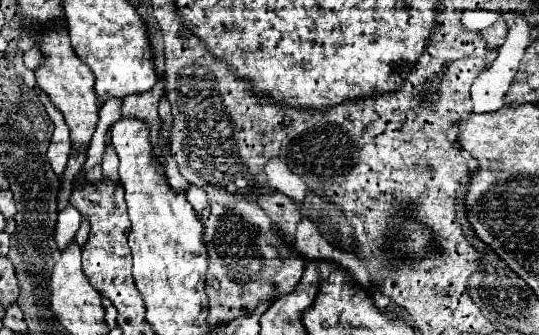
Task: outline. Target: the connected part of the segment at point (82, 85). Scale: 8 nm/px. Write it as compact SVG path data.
M64 27L48 29L44 33L44 37L40 39L40 49L46 53L46 59L36 69L36 81L38 81L40 89L50 97L54 107L64 115L64 121L70 127L72 153L86 151L92 141L92 135L96 131L98 113L100 113L98 97L94 91L94 75L88 69L88 65L84 65L84 61L80 61L80 57L76 57L76 53L70 45L68 31Z

